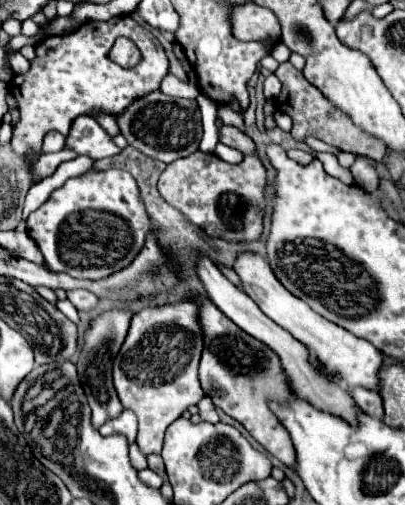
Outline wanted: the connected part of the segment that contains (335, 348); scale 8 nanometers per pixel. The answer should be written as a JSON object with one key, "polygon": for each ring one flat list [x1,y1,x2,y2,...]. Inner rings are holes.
{"polygon":[[239,252,233,260,233,270,237,272,241,280,241,288,251,300,261,308,261,312,271,318,275,324,285,328,295,340,305,344,327,368,335,370,341,376,341,384,353,388,353,386,365,386,371,390,377,390,377,372,383,364,381,352,373,348,367,340,361,340,347,332,345,328,339,328,331,324,329,320,323,320,317,312,313,312,303,300,295,298,291,292,287,292,281,282,271,272,267,260,259,256,257,252]]}

